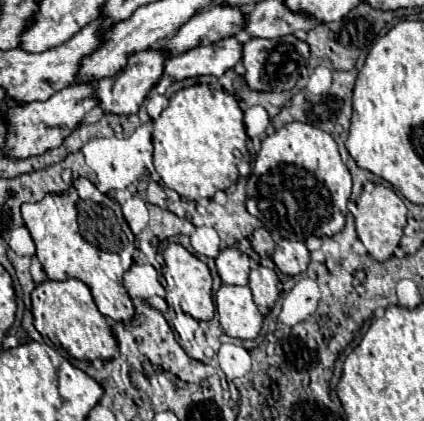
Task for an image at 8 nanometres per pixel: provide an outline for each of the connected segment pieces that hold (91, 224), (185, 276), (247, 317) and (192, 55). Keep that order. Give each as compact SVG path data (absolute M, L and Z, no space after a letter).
M78 178L68 192L48 194L40 202L22 204L22 218L36 244L36 258L50 280L78 278L90 288L100 314L116 322L128 322L134 316L122 274L132 266L136 246L116 200L100 194L90 180Z
M168 244L162 256L166 262L164 278L176 288L182 312L196 320L210 320L214 316L214 302L208 266L182 244Z
M222 286L216 292L218 320L232 338L254 340L262 328L264 316L252 300L248 286Z
M230 36L228 40L220 40L220 44L208 44L208 48L190 48L188 52L180 56L172 56L166 62L164 76L174 76L176 80L192 78L192 76L202 76L202 74L212 74L212 76L222 76L226 70L234 68L242 60L242 44Z

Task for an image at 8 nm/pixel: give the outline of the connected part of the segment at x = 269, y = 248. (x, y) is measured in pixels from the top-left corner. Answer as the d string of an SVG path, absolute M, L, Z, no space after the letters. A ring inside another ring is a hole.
M266 228L254 230L250 242L252 242L252 248L256 250L256 254L260 258L270 258L272 256L272 252L274 252L274 240L272 240L272 236L270 236L270 232Z

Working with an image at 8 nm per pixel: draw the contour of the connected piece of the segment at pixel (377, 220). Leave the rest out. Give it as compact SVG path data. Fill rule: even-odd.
M372 186L372 188L364 188L360 198L358 198L358 216L356 216L356 232L358 238L362 240L362 244L366 246L368 254L378 260L378 262L386 262L388 258L392 258L400 238L402 238L402 230L406 226L406 204L402 202L402 198L388 186Z

